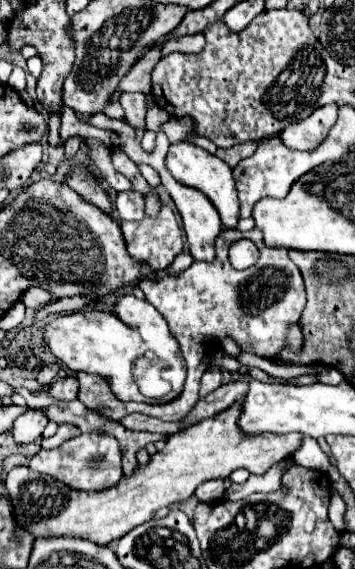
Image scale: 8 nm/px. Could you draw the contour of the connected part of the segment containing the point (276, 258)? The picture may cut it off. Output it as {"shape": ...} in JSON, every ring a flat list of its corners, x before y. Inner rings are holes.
{"shape":[[253,228,249,232,223,232,217,236,215,240,215,260,213,262,193,262,187,270,179,272,177,276,165,276,161,280,141,280,139,288,145,292,145,298,159,310,159,314,167,320,171,334,175,336,175,340,179,342,179,348,183,350,183,358,187,364,187,380,183,386,183,392,179,394,179,398,167,402,167,404,143,404,143,402,123,402,119,400,113,392,111,386,107,384,107,380,103,380,103,376,91,376,87,372,77,372,81,388,79,388,79,398,87,408,95,408,101,414,105,414,111,420,121,420,127,414,133,412,141,412,147,416,155,416,159,420,183,420,187,416,187,412,197,404,199,400,199,382,203,372,209,368,213,352,221,346,221,340,231,336,235,338,235,342,241,346,241,350,245,352,253,352,257,356,263,358,275,358,279,354,279,350,285,346,285,336,287,336,287,328,291,324,295,324,301,318,301,312,305,308,305,284,303,284,303,276,299,272,299,268,291,262,289,258,289,250,285,248,267,248,263,244,263,236,259,228],[241,238,249,238,251,242,255,242,255,246,259,248,259,260,257,264,253,264,247,270,235,270,229,264,229,246]]}

